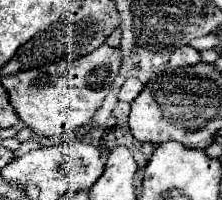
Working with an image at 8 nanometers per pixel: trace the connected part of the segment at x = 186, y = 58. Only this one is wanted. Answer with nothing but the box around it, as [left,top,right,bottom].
[169,45,201,69]

